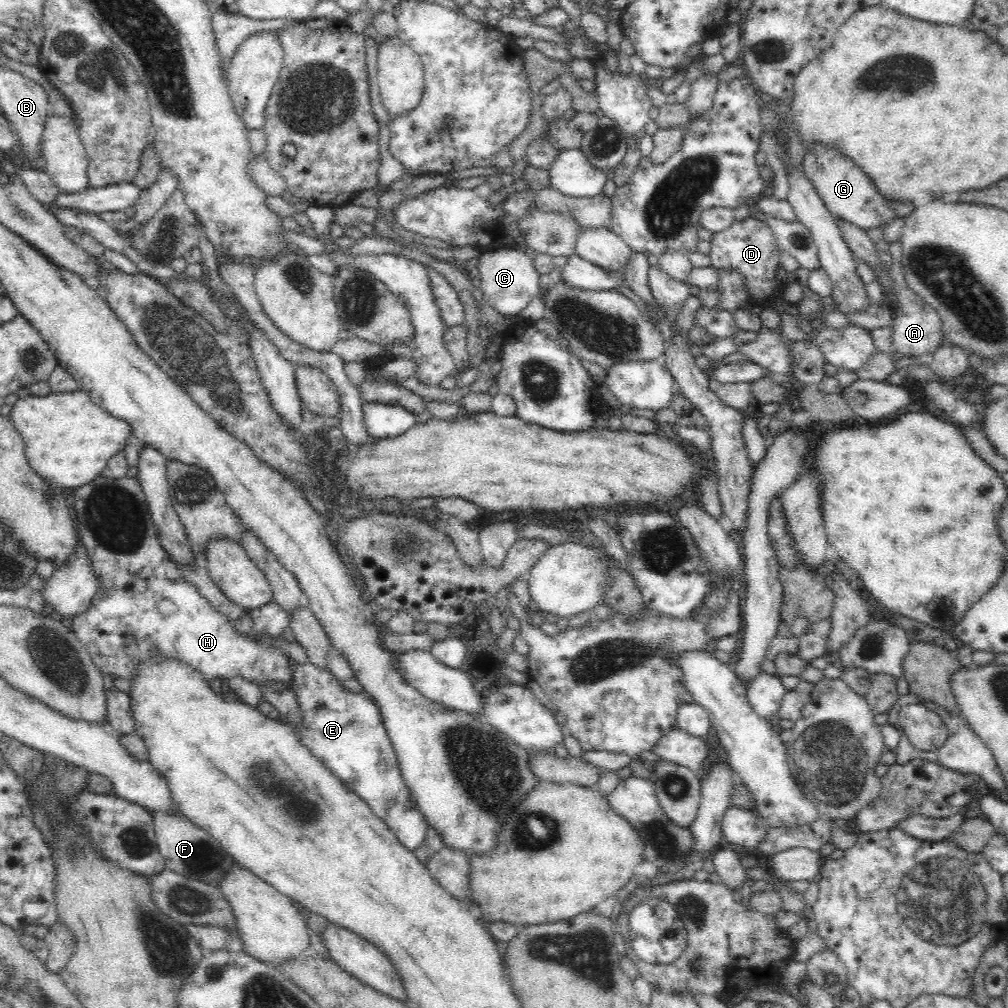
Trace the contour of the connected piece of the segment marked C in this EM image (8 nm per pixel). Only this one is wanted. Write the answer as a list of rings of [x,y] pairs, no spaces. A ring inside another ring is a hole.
[[[499,248],[481,252],[477,268],[481,289],[484,292],[484,302],[504,317],[518,315],[540,292],[539,278],[541,276],[534,268],[533,259],[516,249]]]

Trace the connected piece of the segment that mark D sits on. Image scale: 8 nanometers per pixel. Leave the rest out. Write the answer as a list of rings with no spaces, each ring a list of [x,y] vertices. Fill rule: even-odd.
[[[750,216],[744,220],[734,221],[728,228],[714,233],[711,240],[711,265],[720,270],[736,271],[744,279],[747,302],[758,304],[765,309],[775,300],[782,298],[784,284],[777,280],[777,268],[780,267],[778,241],[772,229],[760,218]]]

